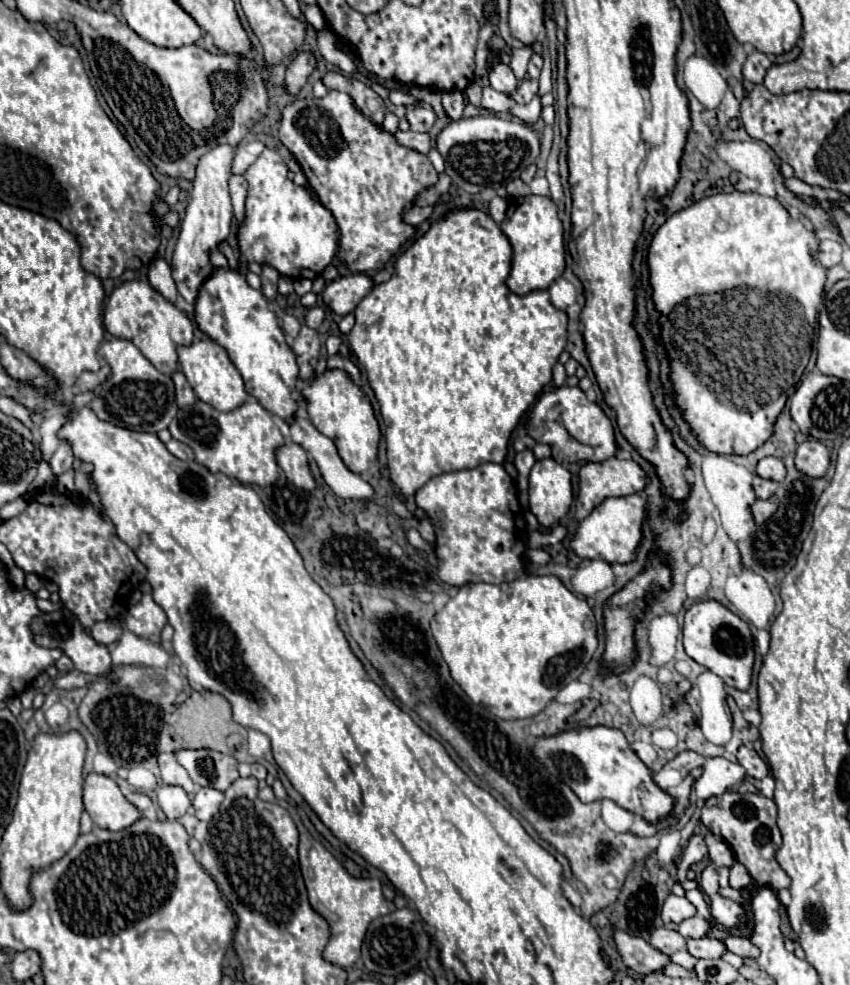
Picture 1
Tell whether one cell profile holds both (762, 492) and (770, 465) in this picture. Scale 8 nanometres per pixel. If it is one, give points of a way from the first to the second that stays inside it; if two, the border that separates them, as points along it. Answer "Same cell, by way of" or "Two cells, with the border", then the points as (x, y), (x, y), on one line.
Two cells, with the border (756, 475), (761, 476), (761, 478), (774, 480), (775, 482), (778, 482), (782, 485)

